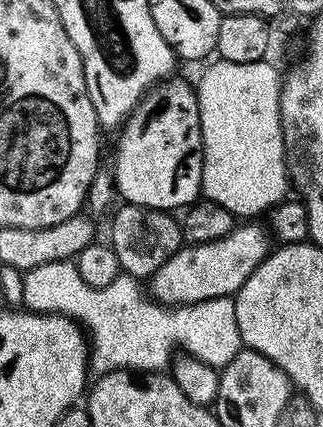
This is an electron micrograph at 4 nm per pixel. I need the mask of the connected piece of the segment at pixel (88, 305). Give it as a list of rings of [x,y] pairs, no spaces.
[[[68,260],[48,262],[48,266],[36,266],[23,275],[23,288],[23,305],[29,311],[61,314],[77,320],[82,325],[88,337],[89,367],[93,371],[95,368],[95,373],[98,374],[119,370],[141,373],[162,372],[165,364],[167,363],[167,367],[172,357],[179,351],[178,344],[185,355],[195,356],[200,362],[221,370],[244,348],[240,326],[236,326],[236,306],[229,296],[217,296],[195,304],[167,306],[151,299],[137,279],[125,274],[118,276],[116,282],[111,282],[109,286],[103,288],[88,286],[88,282],[80,278],[77,263]]]

